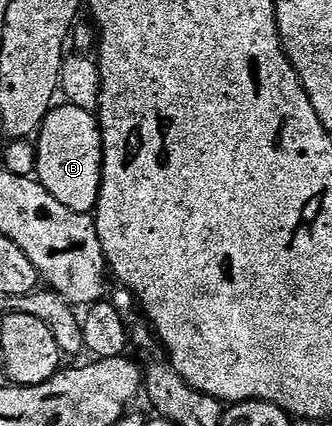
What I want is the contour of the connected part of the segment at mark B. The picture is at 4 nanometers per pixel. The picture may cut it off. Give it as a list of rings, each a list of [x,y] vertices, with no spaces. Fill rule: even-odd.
[[[64,102],[64,105],[53,107],[48,116],[40,126],[36,146],[36,171],[35,179],[39,180],[58,202],[69,206],[96,205],[100,200],[100,176],[104,172],[104,133],[100,130],[99,119],[88,113],[87,107],[71,102]]]

